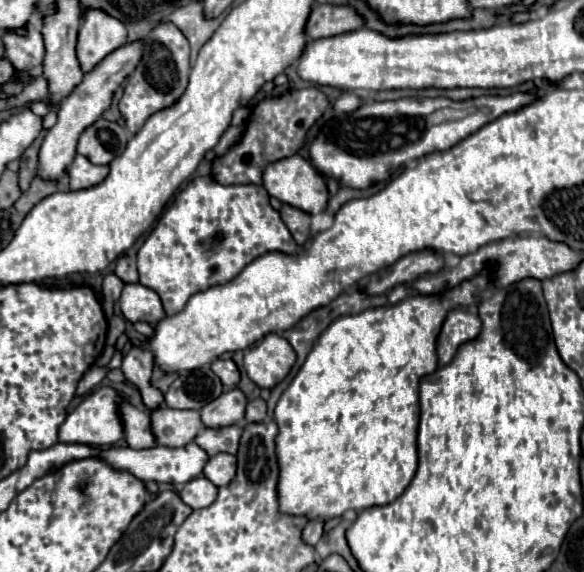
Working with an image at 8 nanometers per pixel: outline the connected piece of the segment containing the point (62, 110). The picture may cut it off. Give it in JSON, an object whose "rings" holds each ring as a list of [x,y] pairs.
{"rings":[[[134,40],[134,42],[126,42],[124,46],[116,48],[114,52],[110,52],[104,60],[100,60],[90,72],[84,74],[82,82],[70,92],[70,96],[66,96],[58,108],[58,122],[54,128],[48,130],[42,148],[40,148],[40,160],[38,160],[38,168],[40,168],[40,176],[48,178],[48,180],[56,180],[60,178],[66,168],[70,166],[70,162],[76,156],[76,144],[80,134],[94,124],[108,108],[112,102],[112,96],[116,92],[116,88],[134,72],[134,68],[138,66],[138,60],[142,58],[142,48],[144,48],[144,40]]]}

